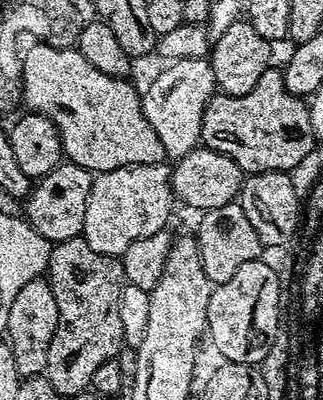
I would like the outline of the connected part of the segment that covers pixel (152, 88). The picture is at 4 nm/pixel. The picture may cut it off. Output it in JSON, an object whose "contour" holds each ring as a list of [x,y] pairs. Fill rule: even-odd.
{"contour":[[[207,57],[170,60],[142,90],[143,113],[149,116],[168,160],[181,159],[200,144],[203,113],[215,92],[214,70]]]}

